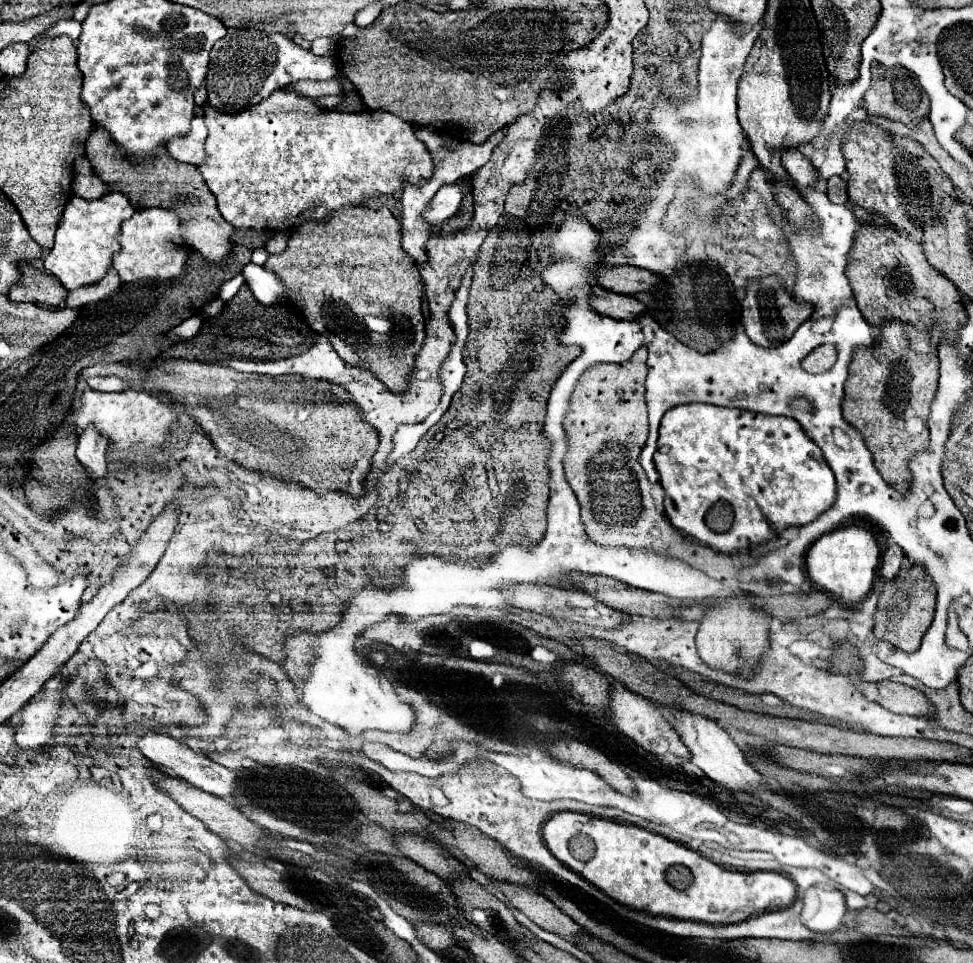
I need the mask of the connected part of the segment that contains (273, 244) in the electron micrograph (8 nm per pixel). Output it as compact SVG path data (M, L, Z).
M275 234L267 244L265 244L265 250L269 254L279 254L283 252L283 248L287 248L287 236L285 234Z

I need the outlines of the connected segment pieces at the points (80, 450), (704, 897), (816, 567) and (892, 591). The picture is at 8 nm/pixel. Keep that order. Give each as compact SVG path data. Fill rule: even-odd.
M95 428L79 434L77 438L77 460L93 478L107 476L107 442L97 436Z
M559 812L543 826L543 838L551 854L567 868L595 884L613 900L653 916L671 916L679 920L695 920L709 924L735 924L751 916L787 908L795 900L795 884L779 872L737 872L699 856L661 834L653 834L639 826L617 824L581 812ZM575 836L591 836L595 840L595 856L583 864L571 856L571 840Z
M859 526L837 528L835 532L829 532L827 536L815 540L815 544L807 552L807 574L813 586L817 590L829 592L847 608L859 604L869 594L877 576L877 564L879 548L875 544L875 538Z
M907 568L899 572L899 576L883 586L879 596L873 634L879 640L891 642L895 648L903 652L915 652L921 646L921 638L933 622L935 612L935 588L931 588L931 580L923 576L923 568Z

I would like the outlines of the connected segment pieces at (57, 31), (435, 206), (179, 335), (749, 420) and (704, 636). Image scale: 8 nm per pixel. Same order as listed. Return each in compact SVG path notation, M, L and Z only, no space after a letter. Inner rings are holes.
M57 20L29 44L29 50L39 48L39 44L43 40L51 40L51 38L57 38L57 36L69 36L69 38L77 40L79 34L81 34L81 24L77 20Z
M457 182L457 184L449 184L449 186L441 186L439 192L433 196L431 204L427 206L427 212L425 212L425 218L435 226L443 224L447 218L451 218L461 200L463 200L463 194L465 194L465 184L463 182Z
M191 316L189 320L183 320L179 326L171 328L169 330L169 340L171 342L177 342L177 340L187 340L187 338L193 338L201 328L201 316Z
M683 404L683 406L675 406L669 412L665 412L665 416L661 420L661 428L659 428L657 446L659 448L653 456L653 462L659 472L659 484L665 490L663 504L665 504L667 518L679 532L695 538L699 544L705 544L713 550L715 550L715 544L719 544L719 540L735 540L735 544L739 544L739 552L745 552L751 546L767 542L769 538L773 538L775 534L779 534L781 530L785 530L789 526L803 526L803 524L813 522L819 514L823 514L835 502L835 476L833 476L831 468L827 468L827 462L823 460L821 448L815 446L815 442L805 436L799 422L793 418L763 416L763 414L755 414L755 412L747 412L747 410L723 408L723 406L711 406L711 404Z
M741 594L727 596L715 608L707 610L699 632L697 632L697 654L709 668L723 670L727 674L747 676L757 670L761 656L769 652L769 624L771 616L763 616L763 612L755 612L751 608L751 600Z

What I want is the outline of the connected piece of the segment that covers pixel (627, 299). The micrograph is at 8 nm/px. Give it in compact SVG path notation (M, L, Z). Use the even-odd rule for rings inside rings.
M605 294L605 296L593 296L591 306L605 316L617 318L617 320L635 320L647 312L647 306L637 300L635 296L627 294Z

